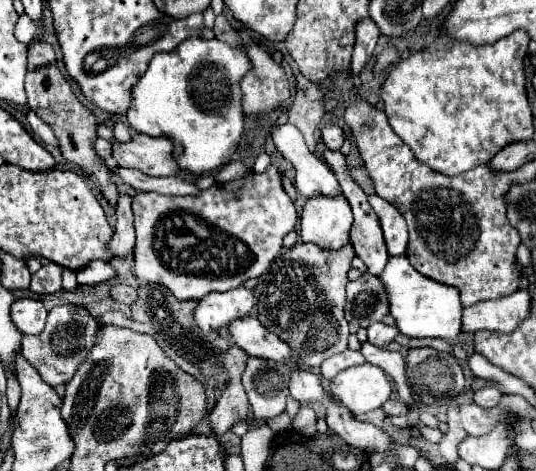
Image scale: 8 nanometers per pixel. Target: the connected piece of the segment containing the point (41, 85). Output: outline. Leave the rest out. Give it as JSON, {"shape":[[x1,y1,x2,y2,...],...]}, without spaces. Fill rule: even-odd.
{"shape":[[33,39,29,43,27,49,27,77,25,77,25,91,27,91,27,105,29,109,33,109,37,113,39,119,43,119,45,123,51,125,51,129,55,131,59,145,61,145,61,153,69,163,77,163,83,171,91,173,97,177,99,185,101,185,101,193,107,199,107,203,111,205,111,209,117,207,117,197,119,191,115,187,115,183,111,181,111,171,109,167,103,163,103,159,97,155,95,151,95,139,97,139,97,117,91,109,87,109,73,93,69,81,63,77,57,57,55,57,55,49,53,45]]}

